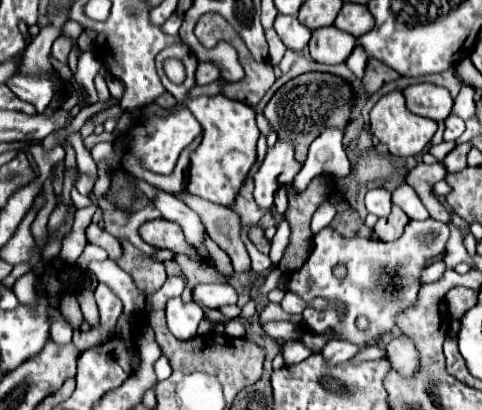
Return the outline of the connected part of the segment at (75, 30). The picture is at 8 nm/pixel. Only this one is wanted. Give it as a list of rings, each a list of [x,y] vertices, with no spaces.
[[[68,20],[68,22],[64,24],[64,28],[62,28],[62,36],[70,38],[70,40],[74,42],[74,48],[76,48],[76,50],[78,50],[76,42],[78,42],[80,34],[82,34],[82,26],[80,26],[80,24],[76,24],[76,22],[72,22],[72,20]]]

